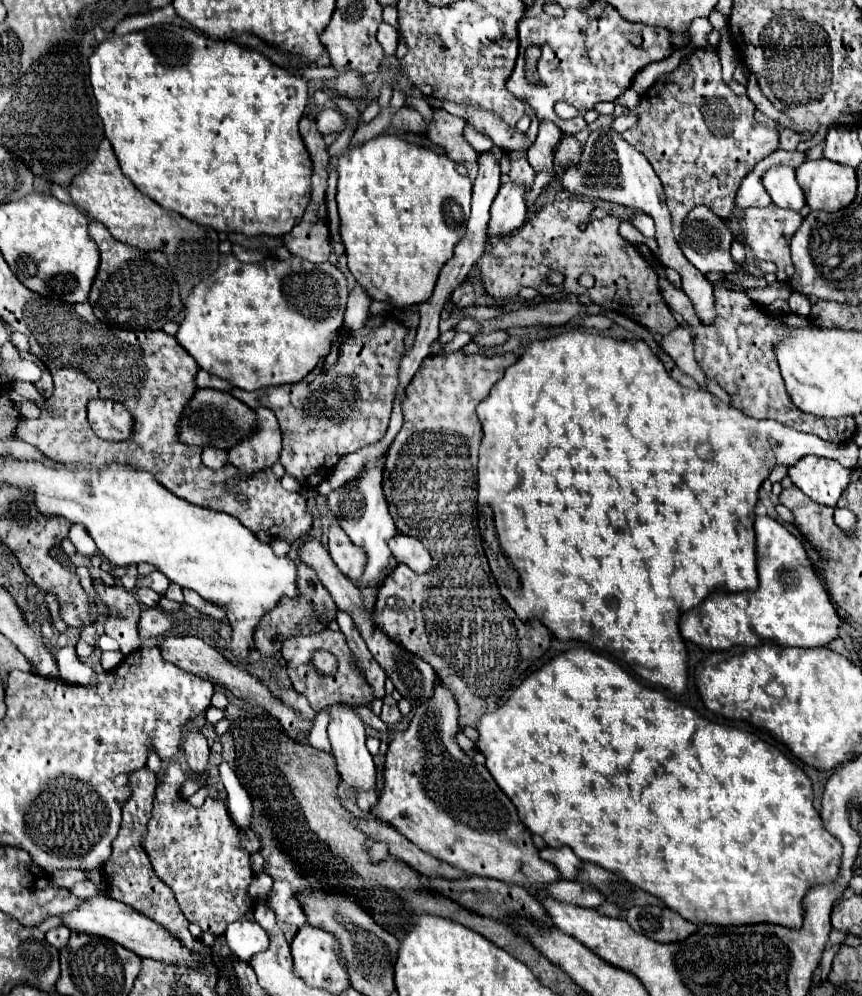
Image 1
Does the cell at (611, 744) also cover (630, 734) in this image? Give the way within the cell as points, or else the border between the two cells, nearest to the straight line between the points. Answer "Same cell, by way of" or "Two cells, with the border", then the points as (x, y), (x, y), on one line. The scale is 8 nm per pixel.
Same cell, by way of (622, 740)

